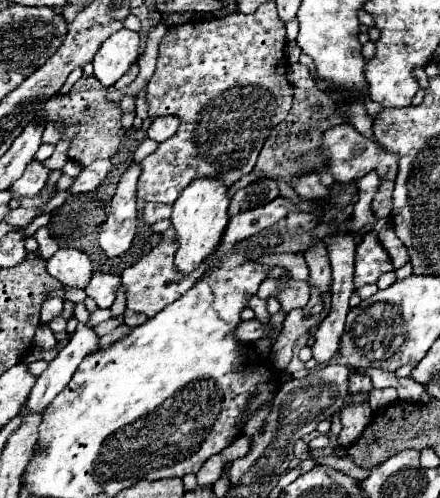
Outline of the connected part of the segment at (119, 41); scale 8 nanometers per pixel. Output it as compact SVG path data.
M129 29L115 31L93 57L93 69L95 77L105 85L113 85L131 63L135 63L139 57L139 33Z

